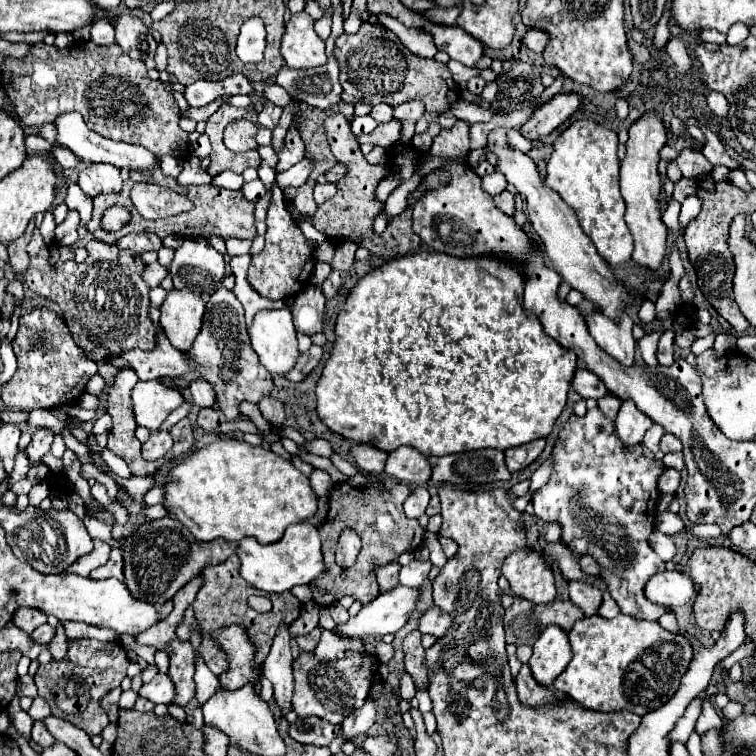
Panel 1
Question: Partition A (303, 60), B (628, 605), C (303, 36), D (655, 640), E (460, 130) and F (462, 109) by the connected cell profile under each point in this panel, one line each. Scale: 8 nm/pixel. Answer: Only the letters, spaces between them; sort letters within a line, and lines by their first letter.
A C
B
D
E
F

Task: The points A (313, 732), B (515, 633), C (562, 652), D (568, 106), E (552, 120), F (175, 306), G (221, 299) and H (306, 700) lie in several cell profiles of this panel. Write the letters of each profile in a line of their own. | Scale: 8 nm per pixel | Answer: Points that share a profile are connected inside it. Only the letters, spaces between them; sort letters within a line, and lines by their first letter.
A
B
C
D E
F
G
H

